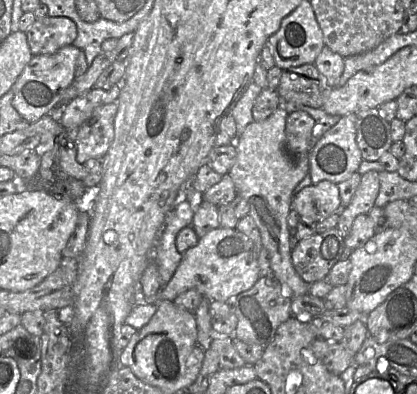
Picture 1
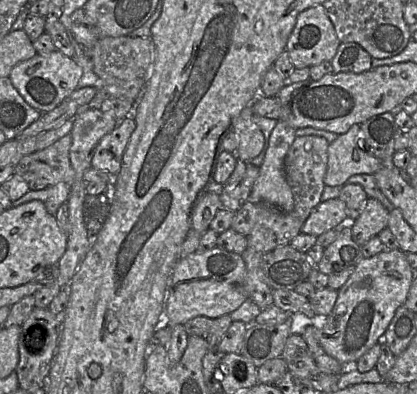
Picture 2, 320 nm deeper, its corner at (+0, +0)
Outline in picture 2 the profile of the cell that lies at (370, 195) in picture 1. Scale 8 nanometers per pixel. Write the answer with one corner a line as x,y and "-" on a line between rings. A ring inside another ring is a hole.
368,198
361,215
354,221
351,229
353,240
362,247
372,237
388,227
389,211
377,199

